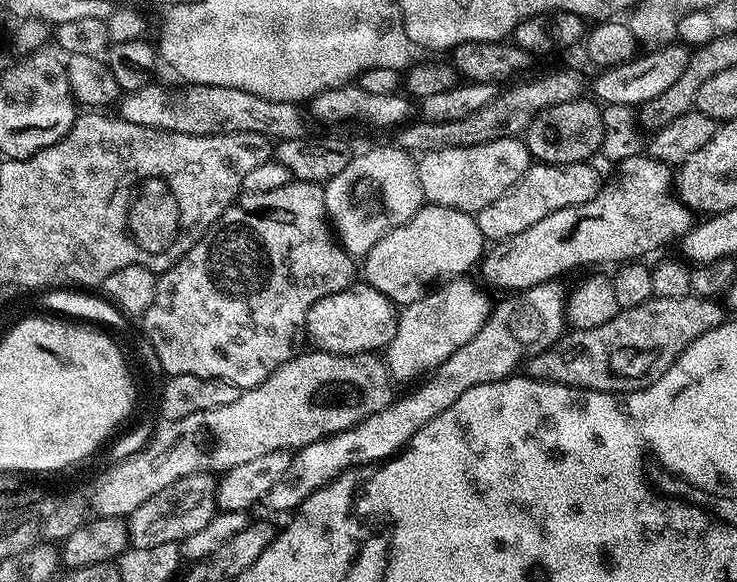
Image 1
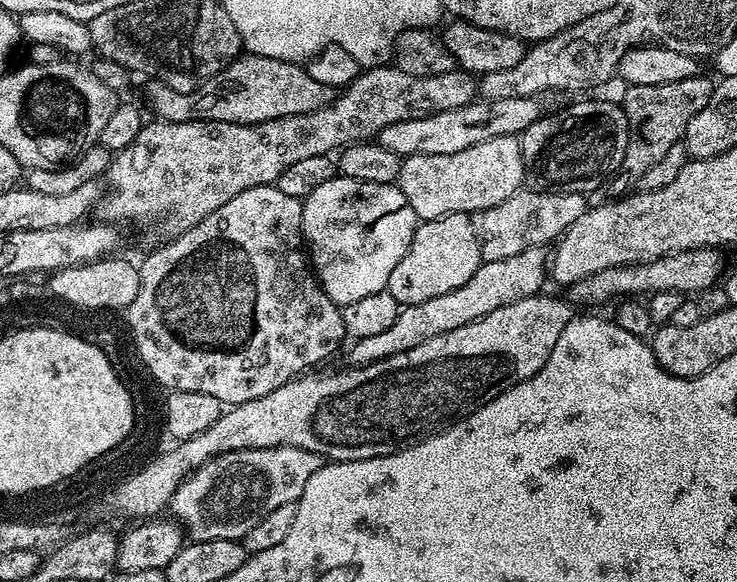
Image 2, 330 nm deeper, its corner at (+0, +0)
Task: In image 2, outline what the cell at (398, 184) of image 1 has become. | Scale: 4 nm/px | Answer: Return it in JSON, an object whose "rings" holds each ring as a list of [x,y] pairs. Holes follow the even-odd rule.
{"rings":[[[337,174],[330,182],[322,182],[318,190],[305,196],[302,203],[302,231],[321,290],[338,306],[359,302],[370,294],[385,291],[394,266],[402,262],[402,254],[406,254],[416,233],[418,218],[414,214],[414,206],[406,202],[406,194],[402,194],[396,184],[358,182]]]}

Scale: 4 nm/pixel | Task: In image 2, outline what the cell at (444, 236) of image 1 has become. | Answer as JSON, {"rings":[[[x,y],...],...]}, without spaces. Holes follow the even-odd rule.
{"rings":[[[455,212],[439,216],[436,220],[417,223],[414,238],[406,254],[402,254],[402,262],[394,266],[386,290],[401,306],[427,302],[430,298],[438,298],[438,294],[458,290],[462,282],[470,282],[480,263],[480,247],[471,215]]]}

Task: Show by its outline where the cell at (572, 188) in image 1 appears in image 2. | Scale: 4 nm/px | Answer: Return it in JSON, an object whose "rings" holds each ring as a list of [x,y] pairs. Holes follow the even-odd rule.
{"rings":[[[521,190],[510,194],[510,198],[506,198],[506,202],[498,202],[498,206],[471,213],[480,259],[483,262],[499,262],[502,258],[522,254],[522,250],[551,245],[559,240],[567,228],[574,226],[574,222],[578,222],[578,218],[582,218],[589,207],[588,197],[583,192]]]}

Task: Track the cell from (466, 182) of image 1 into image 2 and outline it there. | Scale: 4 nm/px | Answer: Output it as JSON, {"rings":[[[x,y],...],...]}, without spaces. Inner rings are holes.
{"rings":[[[515,136],[490,138],[490,142],[478,142],[467,150],[458,150],[458,154],[405,156],[398,181],[402,194],[406,194],[406,202],[414,206],[414,214],[421,221],[498,206],[498,202],[506,202],[510,194],[521,191],[523,184],[524,163],[519,139]]]}

